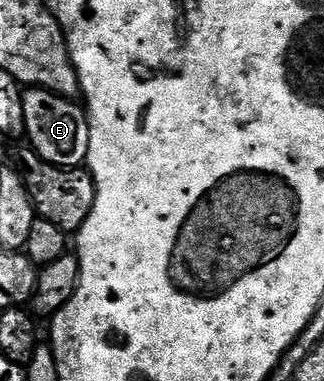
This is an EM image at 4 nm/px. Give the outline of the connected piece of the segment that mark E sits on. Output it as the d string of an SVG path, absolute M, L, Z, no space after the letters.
M30 87L23 94L23 117L28 146L43 161L56 167L80 167L89 148L89 117L80 102L41 87Z

